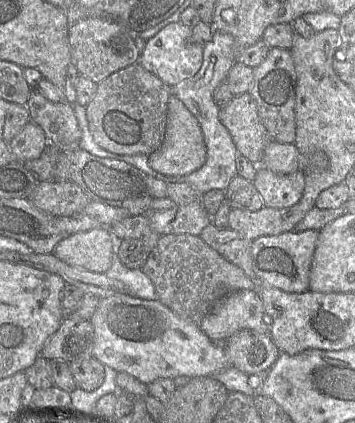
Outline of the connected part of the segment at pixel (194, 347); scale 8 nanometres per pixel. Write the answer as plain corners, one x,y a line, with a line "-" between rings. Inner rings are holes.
127,294
104,297
99,300
90,322
94,329
92,357
117,372
134,376
146,385
160,378
209,376
232,367
228,366
223,345
215,344
198,324
180,317
159,300
143,300

